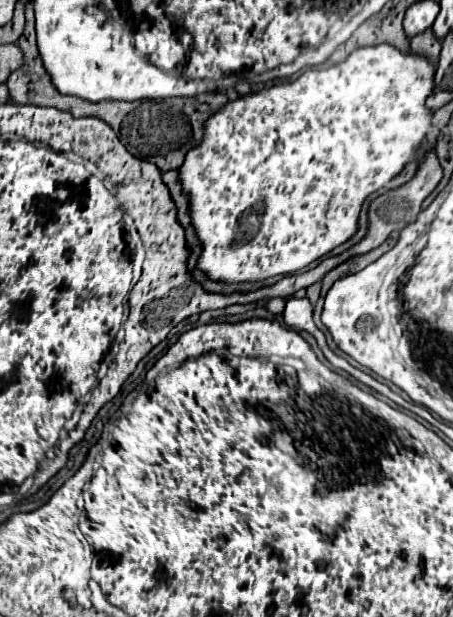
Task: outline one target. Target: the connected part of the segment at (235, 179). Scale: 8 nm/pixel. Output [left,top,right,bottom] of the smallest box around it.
[179,45,435,283]

